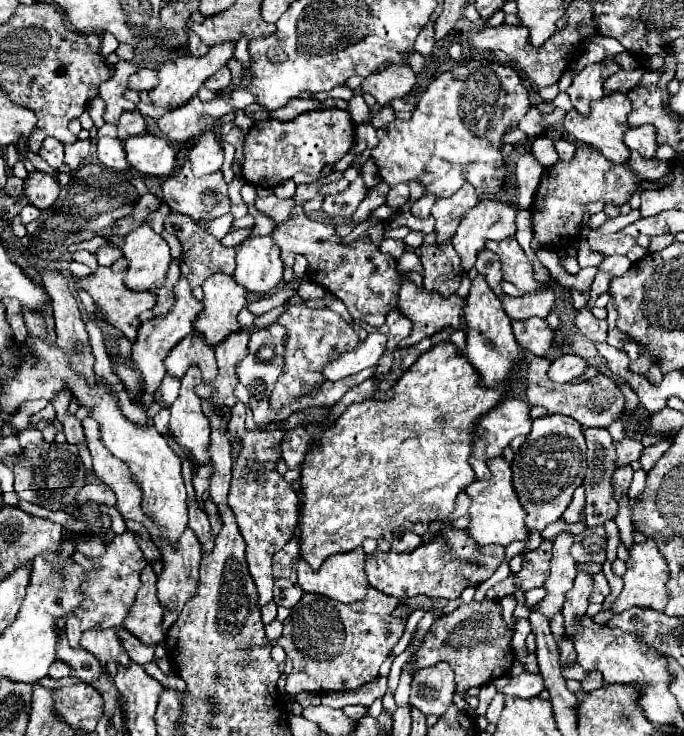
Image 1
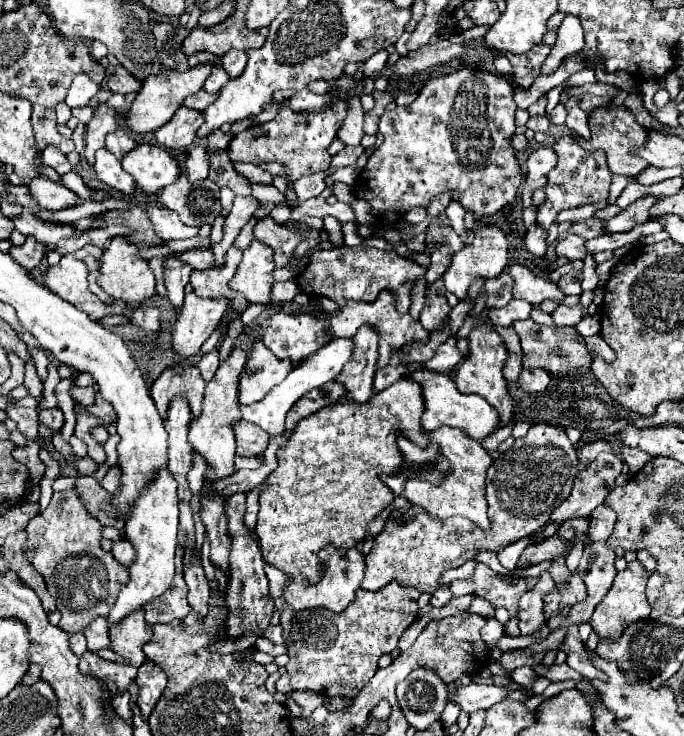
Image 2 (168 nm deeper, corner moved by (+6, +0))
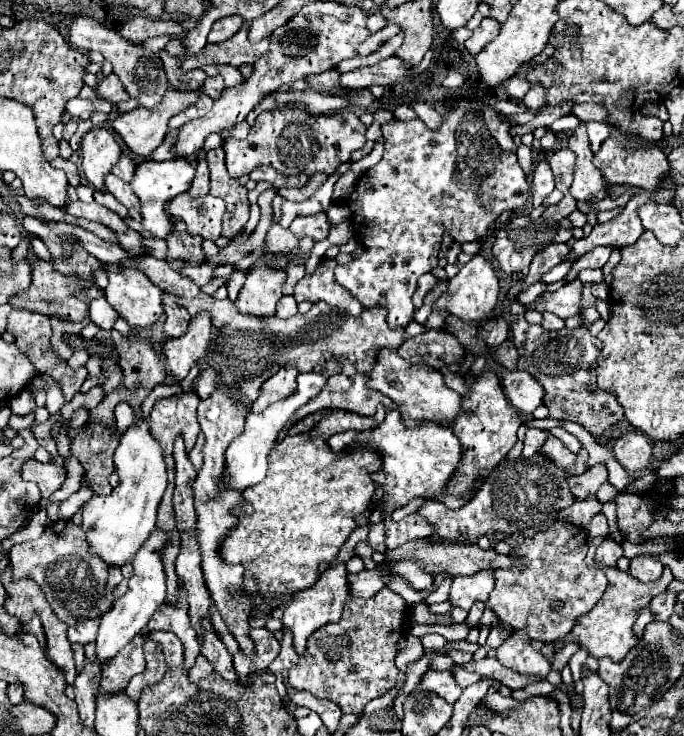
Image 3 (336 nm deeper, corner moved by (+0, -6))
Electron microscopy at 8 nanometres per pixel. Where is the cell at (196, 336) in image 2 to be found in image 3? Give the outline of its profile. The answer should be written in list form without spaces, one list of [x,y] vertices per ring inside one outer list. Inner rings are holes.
[[[200,312],[188,324],[188,330],[180,338],[170,338],[162,346],[162,356],[166,360],[170,376],[180,382],[186,378],[190,368],[208,348],[212,336],[212,322],[208,312]]]

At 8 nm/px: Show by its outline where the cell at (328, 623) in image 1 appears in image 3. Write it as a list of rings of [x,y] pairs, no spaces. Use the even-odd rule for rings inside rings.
[[[382,588],[378,596],[368,600],[364,598],[348,598],[344,604],[344,612],[338,624],[328,624],[310,636],[308,652],[298,660],[298,664],[288,672],[288,682],[296,690],[306,690],[320,700],[332,700],[340,706],[342,714],[358,714],[362,708],[376,696],[386,694],[396,686],[398,670],[394,666],[398,640],[408,630],[410,622],[410,606],[400,594],[394,594],[388,588]]]

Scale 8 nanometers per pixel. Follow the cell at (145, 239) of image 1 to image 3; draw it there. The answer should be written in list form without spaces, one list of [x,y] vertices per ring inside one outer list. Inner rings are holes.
[[[124,268],[120,272],[108,272],[110,284],[104,294],[108,304],[118,312],[130,328],[144,328],[154,324],[162,314],[162,292],[142,272]]]

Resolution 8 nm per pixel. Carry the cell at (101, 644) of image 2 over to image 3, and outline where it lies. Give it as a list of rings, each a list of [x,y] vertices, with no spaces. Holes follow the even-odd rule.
[[[92,618],[92,620],[82,620],[78,624],[68,626],[68,630],[66,630],[68,642],[70,644],[88,644],[88,642],[94,642],[94,636],[98,632],[98,624],[100,624],[100,618]]]

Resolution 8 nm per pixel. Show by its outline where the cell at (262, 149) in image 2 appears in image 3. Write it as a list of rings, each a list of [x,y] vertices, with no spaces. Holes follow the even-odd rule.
[[[346,110],[338,114],[320,114],[312,116],[308,112],[262,112],[256,122],[250,126],[250,134],[244,140],[224,138],[226,170],[232,178],[250,174],[256,166],[272,166],[284,176],[304,172],[314,176],[318,172],[330,176],[342,162],[348,162],[354,150],[360,150],[366,142],[366,126],[360,118]]]

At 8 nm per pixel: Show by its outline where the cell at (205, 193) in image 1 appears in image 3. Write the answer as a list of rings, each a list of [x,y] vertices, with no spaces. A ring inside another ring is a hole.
[[[186,192],[168,202],[168,214],[180,214],[192,236],[218,240],[222,226],[224,200],[214,196],[190,198]]]

